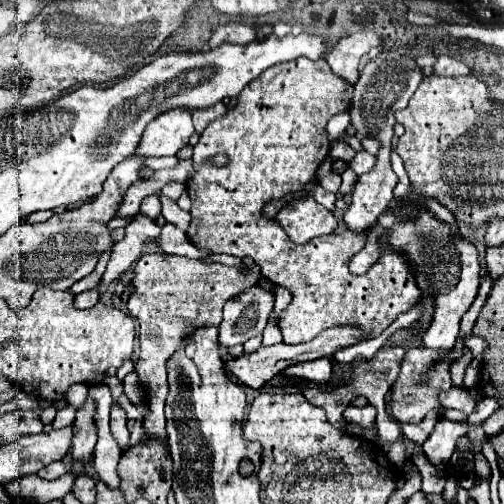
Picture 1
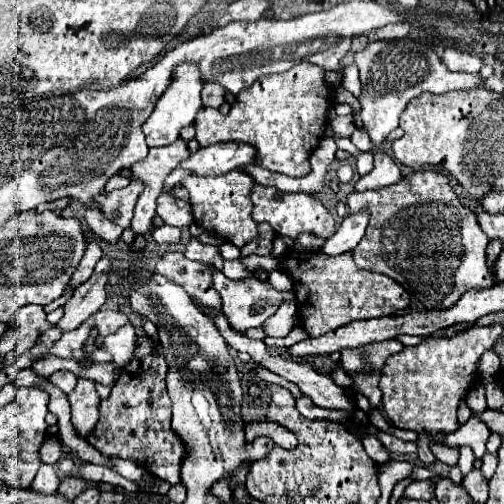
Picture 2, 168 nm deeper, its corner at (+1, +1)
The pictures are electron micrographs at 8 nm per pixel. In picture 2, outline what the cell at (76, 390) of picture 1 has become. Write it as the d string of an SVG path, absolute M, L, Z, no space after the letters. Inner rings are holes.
M56 371L56 373L52 373L50 375L50 379L48 379L52 385L56 385L56 387L60 387L64 393L70 393L74 387L76 387L76 381L78 381L78 377L74 375L74 373L70 373L70 371Z

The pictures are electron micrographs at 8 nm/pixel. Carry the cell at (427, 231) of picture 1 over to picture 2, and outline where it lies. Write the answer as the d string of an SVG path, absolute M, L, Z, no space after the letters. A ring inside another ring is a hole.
M418 171L378 191L352 191L348 195L348 207L350 213L364 207L370 211L366 235L354 249L356 265L392 277L416 295L428 311L444 311L466 291L494 285L492 271L486 263L488 239L478 227L476 215L452 191L446 175Z

